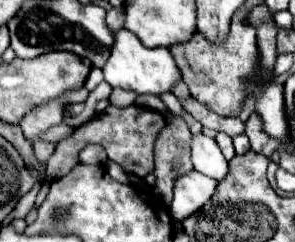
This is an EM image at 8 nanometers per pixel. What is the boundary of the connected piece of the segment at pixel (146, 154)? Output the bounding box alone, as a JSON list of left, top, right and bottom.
[47,104,165,180]

